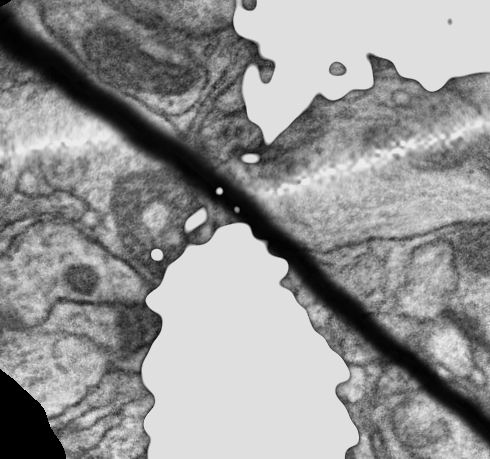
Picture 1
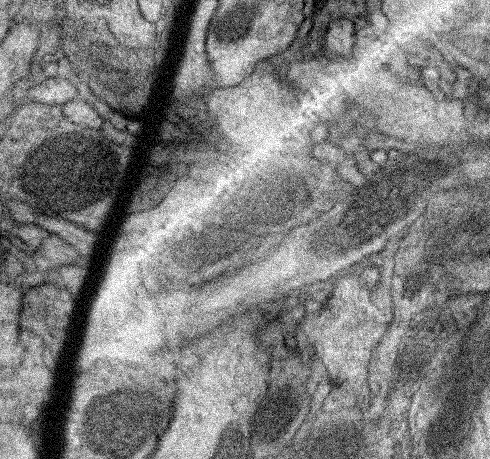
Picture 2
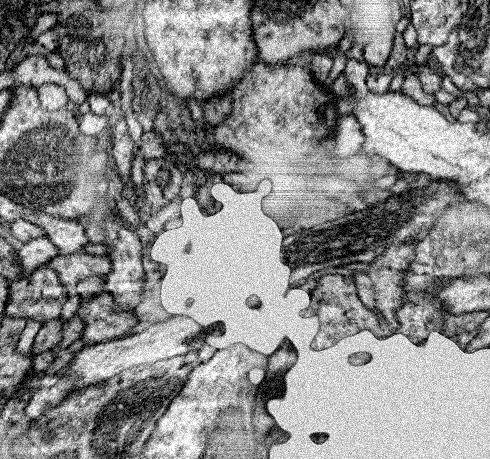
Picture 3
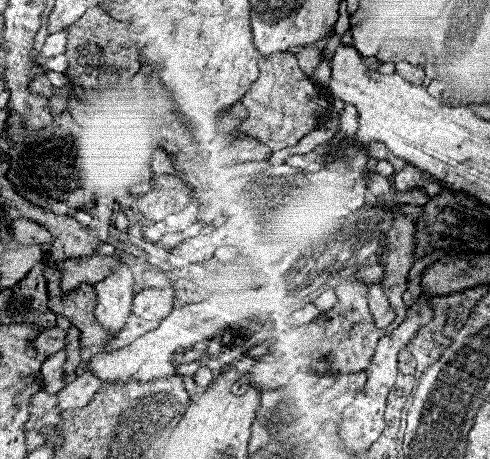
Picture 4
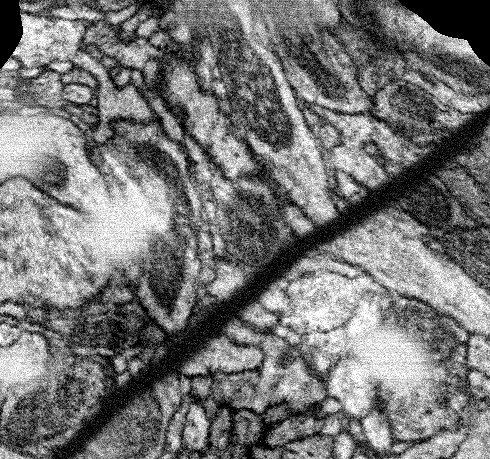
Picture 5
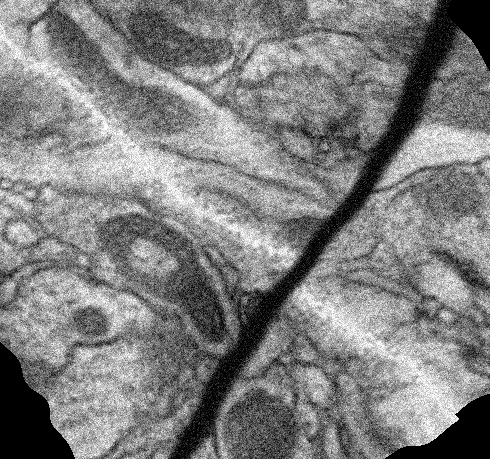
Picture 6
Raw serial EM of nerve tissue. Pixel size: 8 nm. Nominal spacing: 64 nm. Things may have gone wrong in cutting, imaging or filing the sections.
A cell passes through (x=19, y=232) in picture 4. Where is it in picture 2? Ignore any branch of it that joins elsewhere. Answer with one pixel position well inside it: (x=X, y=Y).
(x=31, y=235)

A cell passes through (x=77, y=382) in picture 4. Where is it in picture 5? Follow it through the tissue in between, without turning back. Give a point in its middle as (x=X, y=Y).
(x=377, y=426)

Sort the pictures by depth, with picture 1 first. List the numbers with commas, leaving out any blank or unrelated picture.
1, 6, 5, 2, 3, 4

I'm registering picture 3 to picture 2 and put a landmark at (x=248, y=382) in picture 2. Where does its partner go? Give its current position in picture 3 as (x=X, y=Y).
(x=250, y=362)

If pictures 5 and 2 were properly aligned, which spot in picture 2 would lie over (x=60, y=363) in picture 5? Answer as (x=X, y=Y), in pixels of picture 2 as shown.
(x=135, y=65)

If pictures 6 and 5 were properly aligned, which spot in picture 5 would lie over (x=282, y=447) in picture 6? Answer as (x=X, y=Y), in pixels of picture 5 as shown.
(x=134, y=443)

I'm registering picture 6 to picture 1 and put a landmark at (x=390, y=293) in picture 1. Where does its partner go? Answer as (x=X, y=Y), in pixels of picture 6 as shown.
(x=381, y=238)

